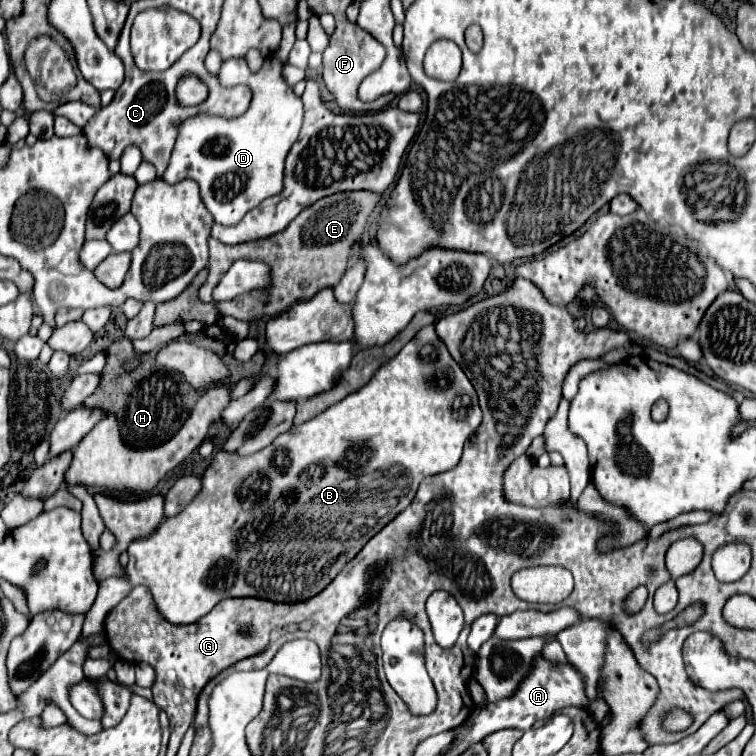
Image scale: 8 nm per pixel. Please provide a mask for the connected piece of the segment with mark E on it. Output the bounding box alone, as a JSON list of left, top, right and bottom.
[199,191,381,321]

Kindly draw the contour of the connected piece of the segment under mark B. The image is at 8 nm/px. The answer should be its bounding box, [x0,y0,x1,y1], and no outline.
[123,325,481,625]

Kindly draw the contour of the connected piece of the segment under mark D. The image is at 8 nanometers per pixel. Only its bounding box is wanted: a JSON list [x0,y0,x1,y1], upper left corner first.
[163,55,303,227]

